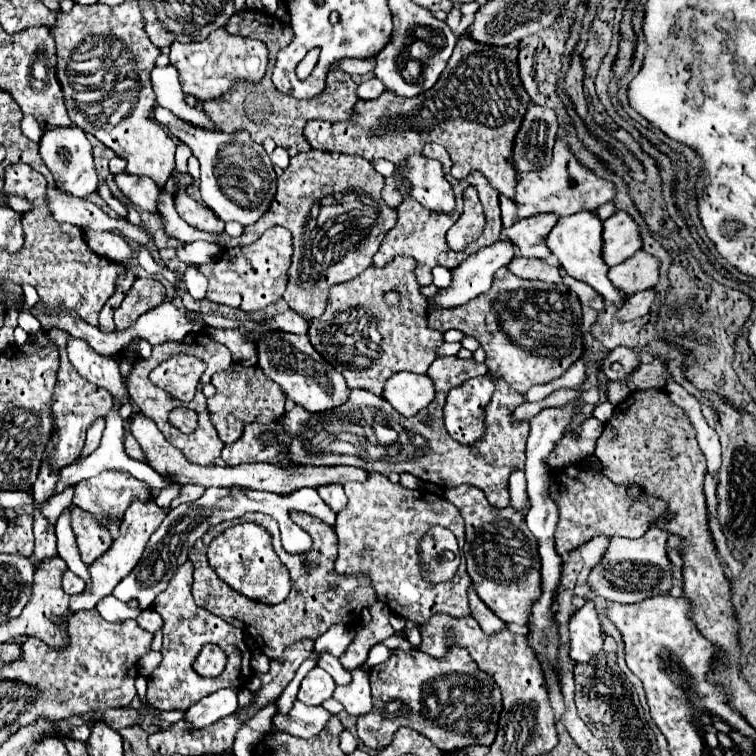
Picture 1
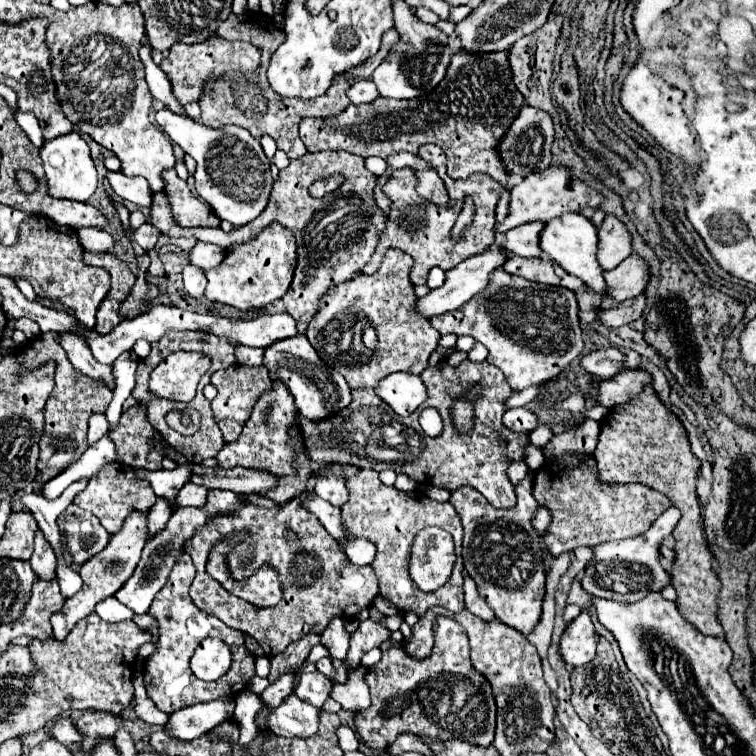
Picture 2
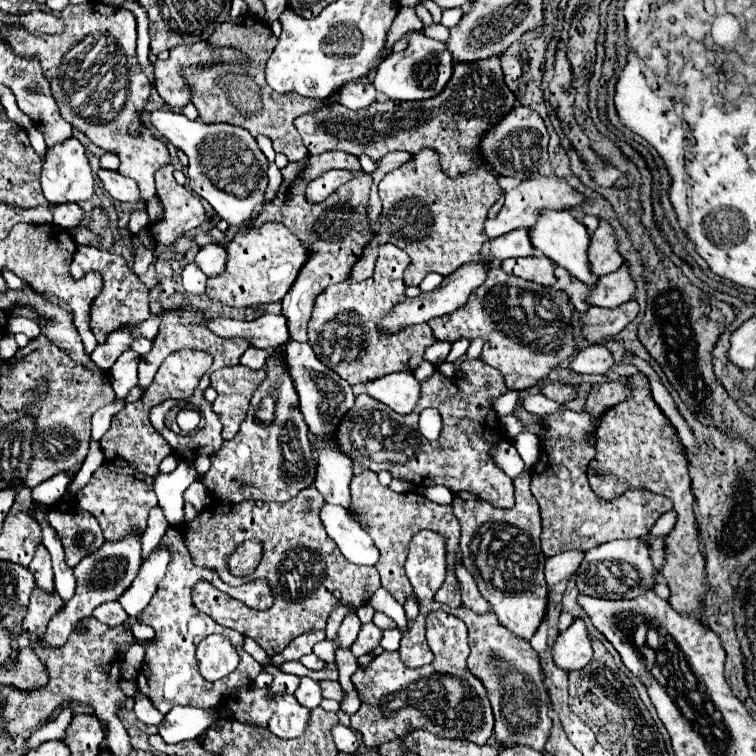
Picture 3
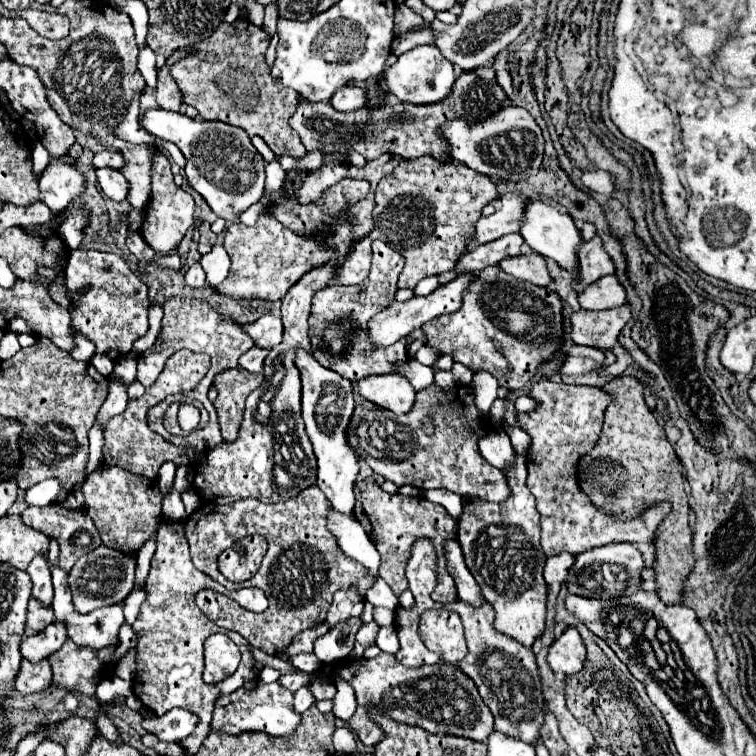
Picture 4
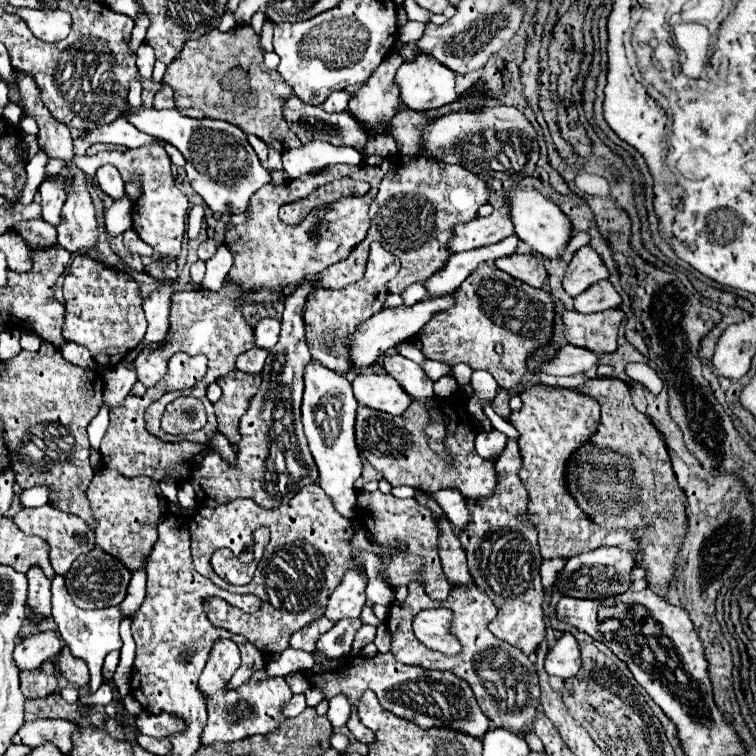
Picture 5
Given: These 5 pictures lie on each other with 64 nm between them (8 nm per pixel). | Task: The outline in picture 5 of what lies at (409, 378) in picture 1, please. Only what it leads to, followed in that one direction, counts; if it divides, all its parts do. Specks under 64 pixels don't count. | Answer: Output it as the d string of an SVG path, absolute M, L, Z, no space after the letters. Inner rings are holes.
M358 374L352 380L352 390L358 404L392 416L404 414L412 402L402 386L388 374Z

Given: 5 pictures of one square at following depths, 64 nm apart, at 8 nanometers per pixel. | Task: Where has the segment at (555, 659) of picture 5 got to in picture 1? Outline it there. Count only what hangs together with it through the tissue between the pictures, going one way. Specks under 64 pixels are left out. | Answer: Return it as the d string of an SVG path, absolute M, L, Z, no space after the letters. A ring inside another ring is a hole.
M586 602L570 618L570 658L574 662L592 660L604 642L604 634L598 622L598 614L592 602Z

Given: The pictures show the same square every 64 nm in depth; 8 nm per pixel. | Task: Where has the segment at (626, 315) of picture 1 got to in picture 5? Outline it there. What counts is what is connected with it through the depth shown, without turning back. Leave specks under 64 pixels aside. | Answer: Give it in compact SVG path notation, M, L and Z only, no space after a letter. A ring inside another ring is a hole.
M618 308L596 314L578 314L574 310L564 310L562 320L564 338L568 340L568 344L604 354L616 350L618 326L624 320L624 314Z

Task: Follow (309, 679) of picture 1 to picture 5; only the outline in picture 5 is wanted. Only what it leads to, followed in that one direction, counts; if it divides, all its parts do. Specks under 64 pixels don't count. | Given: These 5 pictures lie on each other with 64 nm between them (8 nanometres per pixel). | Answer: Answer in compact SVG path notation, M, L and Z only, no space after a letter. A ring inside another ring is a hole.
M294 694L292 700L284 706L284 716L288 716L288 718L296 718L304 708L306 708L304 694Z

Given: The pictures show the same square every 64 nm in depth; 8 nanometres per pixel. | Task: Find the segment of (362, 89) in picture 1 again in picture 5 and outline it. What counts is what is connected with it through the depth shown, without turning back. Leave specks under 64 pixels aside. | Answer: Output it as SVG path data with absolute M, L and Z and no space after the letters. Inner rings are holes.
M332 92L332 96L328 96L328 100L322 104L322 108L328 112L344 112L350 96L352 96L350 92Z

